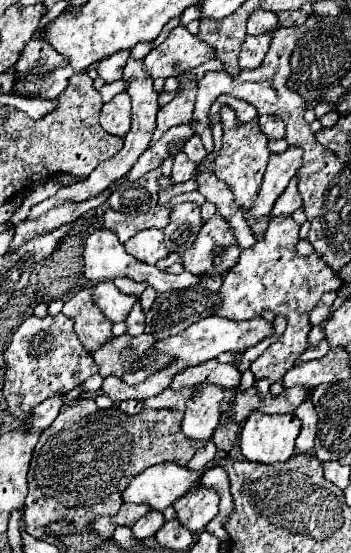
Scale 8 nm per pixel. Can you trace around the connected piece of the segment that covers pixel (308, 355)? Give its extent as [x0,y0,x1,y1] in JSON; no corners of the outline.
[295,340,330,364]

